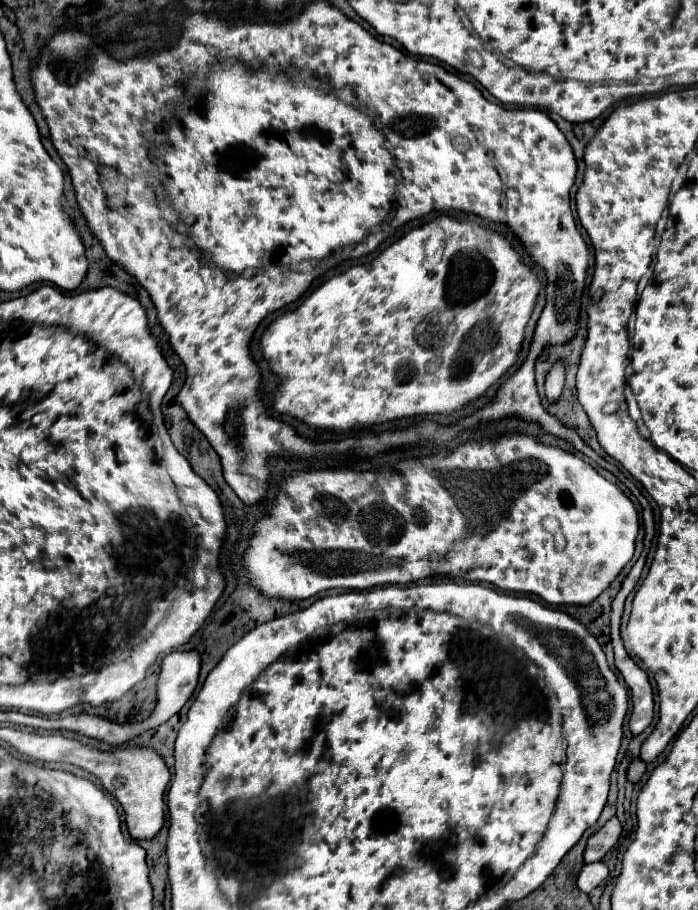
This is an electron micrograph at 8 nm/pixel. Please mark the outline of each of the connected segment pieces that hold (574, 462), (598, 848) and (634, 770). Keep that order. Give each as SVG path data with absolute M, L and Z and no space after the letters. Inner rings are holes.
M508 435L496 441L484 441L484 443L472 441L452 451L452 455L446 453L446 457L432 455L422 459L410 459L410 461L398 463L396 469L404 477L392 477L392 473L374 473L374 471L360 473L352 469L302 471L302 473L292 473L284 477L284 483L272 505L272 515L268 519L258 521L256 537L250 541L250 547L244 555L244 567L248 571L250 583L256 589L260 589L266 597L308 599L326 589L370 589L376 585L408 585L408 583L444 573L444 577L450 577L450 579L462 579L470 583L494 583L496 587L506 591L534 593L552 605L588 605L612 583L612 579L624 569L624 565L634 555L634 541L638 535L638 511L634 503L614 483L598 475L580 457L570 455L558 447L546 447L534 441L532 437ZM592 513L596 515L598 525L606 529L606 533L600 533L600 529L596 529L596 521L592 521Z
M612 817L598 833L594 833L588 839L588 847L584 851L584 861L586 863L594 863L594 861L602 861L602 857L616 845L618 837L622 833L620 821L616 817Z
M634 759L634 761L630 763L630 767L628 767L628 779L630 779L632 783L638 783L644 773L646 773L646 763L640 761L640 759Z

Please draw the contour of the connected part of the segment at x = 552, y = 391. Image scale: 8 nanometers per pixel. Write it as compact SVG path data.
M556 363L546 377L546 397L548 397L548 401L556 403L562 395L562 389L564 389L564 367L560 363Z

